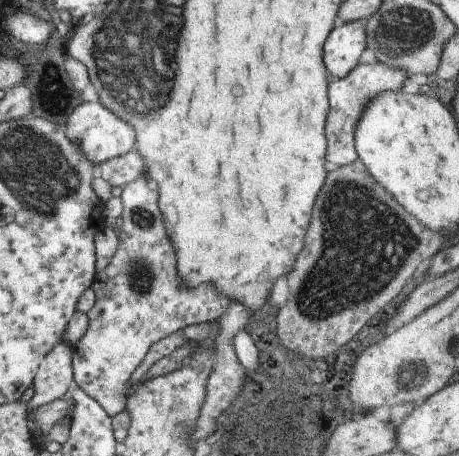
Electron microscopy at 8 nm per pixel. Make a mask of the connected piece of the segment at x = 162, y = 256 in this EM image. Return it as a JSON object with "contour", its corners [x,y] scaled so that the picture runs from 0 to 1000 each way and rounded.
{"contour":[[[314,379],[266,410],[261,432],[266,491],[255,509],[255,544],[229,590],[207,594],[203,603],[198,632],[207,662],[187,686],[190,724],[153,761],[161,840],[211,879],[240,914],[270,897],[275,840],[338,748],[386,728],[397,717],[475,702],[488,678],[479,643],[466,638],[460,625],[438,623],[420,636],[401,636],[394,629],[394,618],[386,614],[381,559],[357,507],[336,408]]]}

